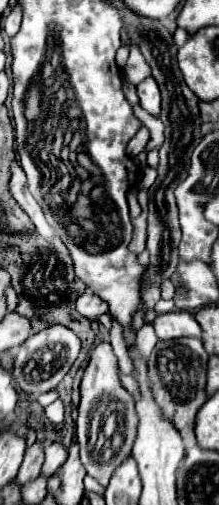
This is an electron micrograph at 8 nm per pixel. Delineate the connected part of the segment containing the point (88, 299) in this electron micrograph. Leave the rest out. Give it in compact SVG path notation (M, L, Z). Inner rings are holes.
M85 292L77 298L77 312L89 320L95 320L97 316L105 314L107 312L107 302L103 302L99 296L91 294L91 292Z

